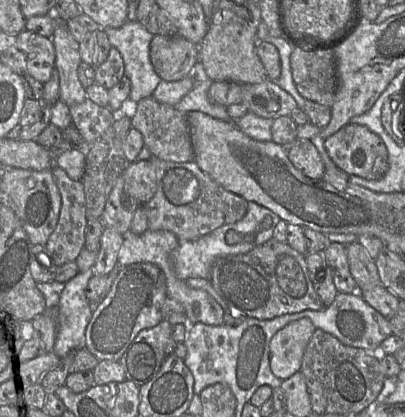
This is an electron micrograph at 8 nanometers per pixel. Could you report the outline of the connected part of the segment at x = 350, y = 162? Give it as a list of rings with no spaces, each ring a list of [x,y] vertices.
[[[347,124],[335,134],[324,140],[328,156],[335,165],[348,175],[366,180],[379,180],[389,169],[388,150],[383,140],[367,127],[359,124]]]

